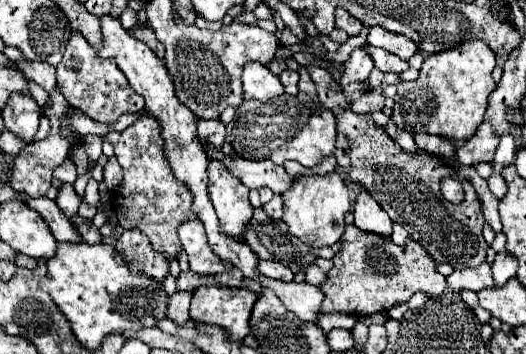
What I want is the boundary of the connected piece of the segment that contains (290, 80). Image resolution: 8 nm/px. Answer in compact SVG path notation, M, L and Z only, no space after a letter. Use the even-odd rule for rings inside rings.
M286 69L282 75L280 75L280 81L284 83L284 89L292 95L298 95L298 71L292 71L292 69Z

